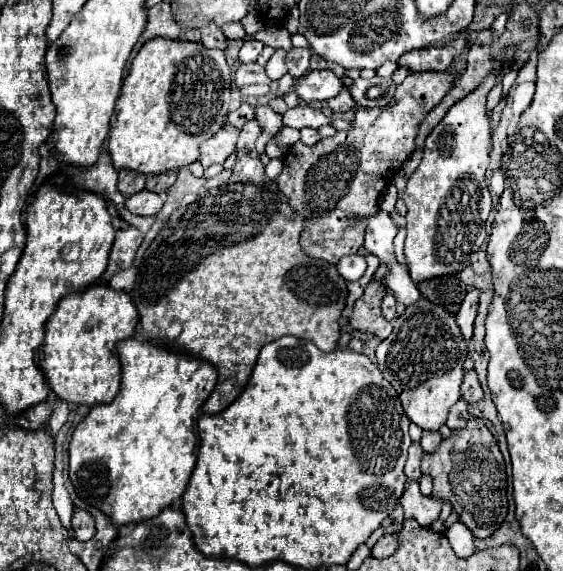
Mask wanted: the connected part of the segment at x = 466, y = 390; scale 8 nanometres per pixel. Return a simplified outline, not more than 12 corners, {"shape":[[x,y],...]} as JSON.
{"shape":[[475,371],[465,373],[461,397],[467,405],[483,399]]}

